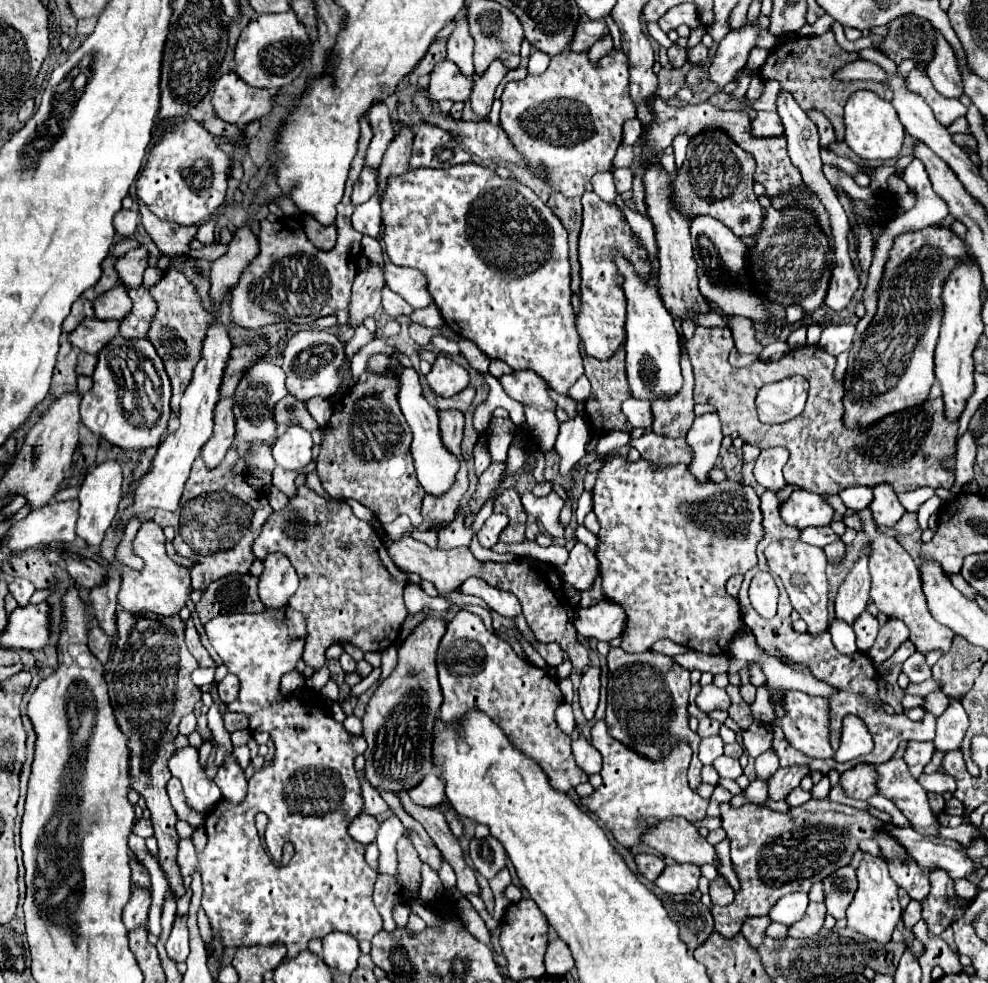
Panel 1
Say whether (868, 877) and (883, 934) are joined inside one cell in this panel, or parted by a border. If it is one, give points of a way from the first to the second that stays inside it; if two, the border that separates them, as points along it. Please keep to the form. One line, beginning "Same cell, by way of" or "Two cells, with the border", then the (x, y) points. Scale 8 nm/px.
Same cell, by way of (878, 906)

